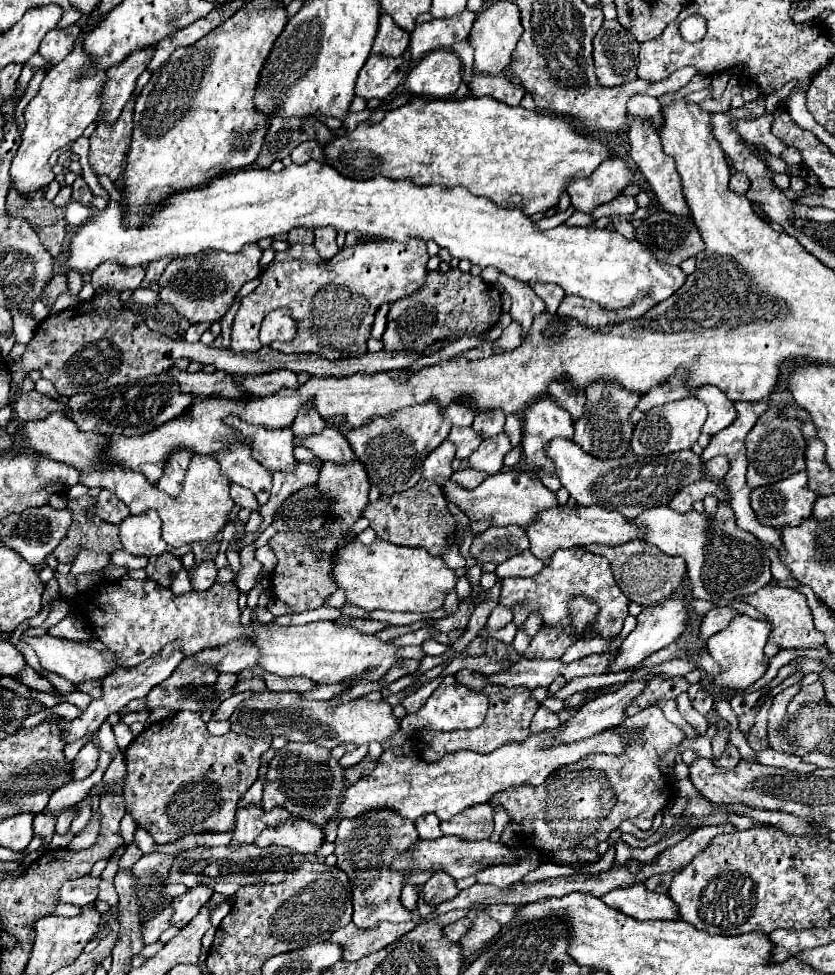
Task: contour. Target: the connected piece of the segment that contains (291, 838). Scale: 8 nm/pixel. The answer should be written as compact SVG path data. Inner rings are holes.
M303 820L303 822L289 822L279 828L265 828L255 844L261 848L275 844L275 846L287 846L299 854L315 854L323 842L325 842L323 830Z

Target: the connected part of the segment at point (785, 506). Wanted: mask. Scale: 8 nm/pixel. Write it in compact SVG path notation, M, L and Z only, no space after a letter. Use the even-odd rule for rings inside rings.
M797 472L775 484L755 488L751 492L751 506L761 524L773 528L799 526L803 520L811 518L817 498L819 494L807 488L807 474Z

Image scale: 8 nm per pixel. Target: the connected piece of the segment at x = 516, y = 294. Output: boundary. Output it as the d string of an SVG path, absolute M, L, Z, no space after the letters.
M505 274L499 276L499 284L505 288L505 292L511 296L513 304L511 304L511 318L515 322L521 324L521 330L523 330L523 338L529 334L529 328L533 324L533 320L543 314L545 310L545 304L541 302L541 298L537 298L537 294L531 290L531 286L515 280L515 278L509 278Z

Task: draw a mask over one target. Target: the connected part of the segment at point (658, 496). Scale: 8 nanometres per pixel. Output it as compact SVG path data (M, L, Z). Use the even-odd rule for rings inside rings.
M553 438L545 446L545 454L555 462L555 472L567 488L567 492L581 506L605 506L607 510L617 510L627 518L635 518L647 508L665 506L673 500L677 490L687 484L693 484L705 476L703 460L691 450L679 450L669 456L635 456L625 454L617 460L599 460L591 454L585 454L581 446L567 438Z

